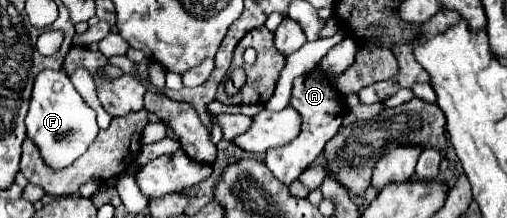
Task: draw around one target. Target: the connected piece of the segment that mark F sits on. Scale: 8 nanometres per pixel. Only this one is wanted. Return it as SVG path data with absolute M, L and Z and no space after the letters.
M42 70L32 88L30 110L26 114L28 138L36 142L42 158L52 168L64 168L72 164L90 146L92 138L98 134L96 112L82 100L82 96L72 86L70 78L62 70Z

